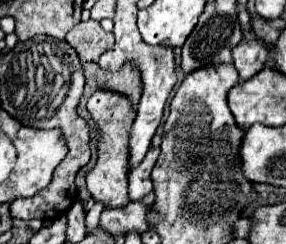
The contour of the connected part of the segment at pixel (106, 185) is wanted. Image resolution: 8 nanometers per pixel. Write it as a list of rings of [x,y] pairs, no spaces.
[[[96,90],[90,100],[88,100],[88,112],[96,122],[96,130],[98,130],[98,162],[94,166],[94,170],[88,172],[86,176],[86,184],[88,184],[88,192],[92,194],[92,198],[100,204],[104,204],[104,208],[122,208],[126,206],[128,200],[128,182],[126,182],[126,174],[128,174],[128,132],[132,128],[134,122],[134,110],[130,106],[130,100],[122,94],[116,92],[108,92],[108,90]]]

